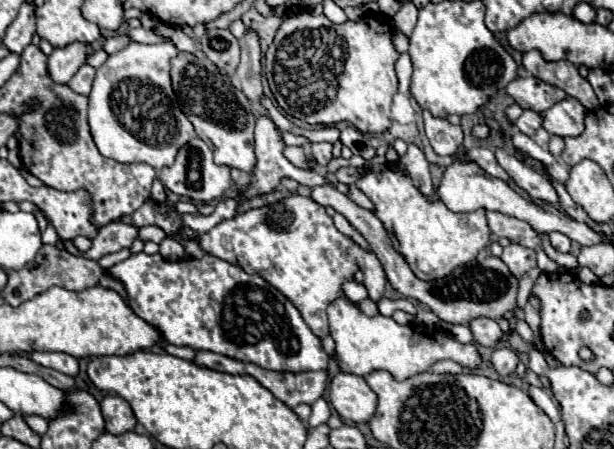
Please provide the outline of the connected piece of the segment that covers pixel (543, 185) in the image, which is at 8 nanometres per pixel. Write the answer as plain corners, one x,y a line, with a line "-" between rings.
498,148
496,150
496,156
498,156
498,162
502,164
502,168
508,172
508,176
520,186
524,188
532,198
538,198
538,200
544,200
548,204
558,204
558,194
552,186
552,182
536,172
534,168
526,166
524,162
520,162
518,158
514,158
508,150
502,150

